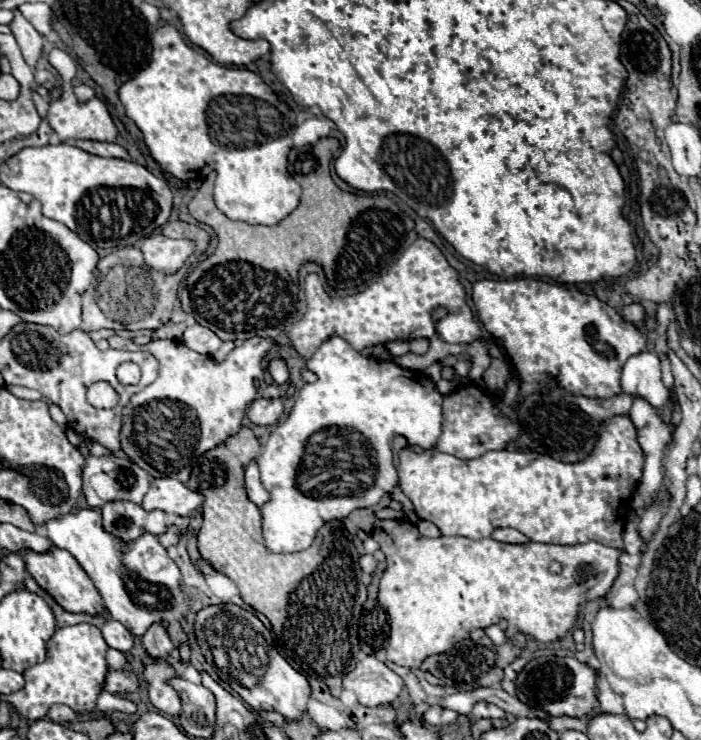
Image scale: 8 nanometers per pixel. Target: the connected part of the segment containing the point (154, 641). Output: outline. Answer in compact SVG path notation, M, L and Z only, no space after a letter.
M152 624L142 636L142 642L148 656L152 658L166 658L174 648L174 642L166 632L166 624Z

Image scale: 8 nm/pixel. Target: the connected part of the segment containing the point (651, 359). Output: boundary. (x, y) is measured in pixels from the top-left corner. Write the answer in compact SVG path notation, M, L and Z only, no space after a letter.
M644 350L626 360L622 368L622 392L642 396L656 408L662 408L662 404L670 400L670 392L660 380L660 362L656 352Z

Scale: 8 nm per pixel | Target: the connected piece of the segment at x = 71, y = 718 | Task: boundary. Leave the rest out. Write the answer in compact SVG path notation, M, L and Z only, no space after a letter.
M54 704L50 710L48 710L48 718L58 722L58 724L70 724L70 722L76 722L78 720L78 714L68 708L68 706L62 706L62 704Z

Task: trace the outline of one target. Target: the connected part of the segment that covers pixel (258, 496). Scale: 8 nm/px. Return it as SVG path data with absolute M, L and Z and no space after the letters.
M252 460L246 468L246 490L248 490L248 498L256 504L262 506L268 500L268 492L260 482L260 472L258 472L258 464L256 460Z

